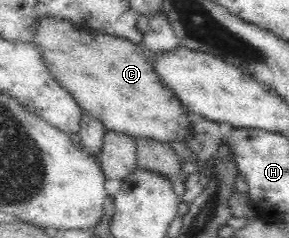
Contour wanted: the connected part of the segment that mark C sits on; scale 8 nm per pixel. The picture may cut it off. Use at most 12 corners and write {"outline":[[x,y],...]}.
{"outline":[[43,18],[36,46],[106,131],[173,143],[189,111],[139,44]]}

